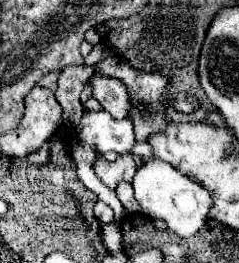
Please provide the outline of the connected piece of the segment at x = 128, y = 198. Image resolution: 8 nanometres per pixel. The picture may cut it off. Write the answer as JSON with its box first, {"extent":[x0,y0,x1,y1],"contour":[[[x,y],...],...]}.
{"extent":[116,181,136,211],"contour":[[[120,181],[120,185],[116,187],[116,193],[118,193],[118,199],[122,201],[124,207],[128,207],[130,211],[136,209],[136,199],[132,199],[134,191],[132,191],[132,185],[126,183],[126,181]]]}

